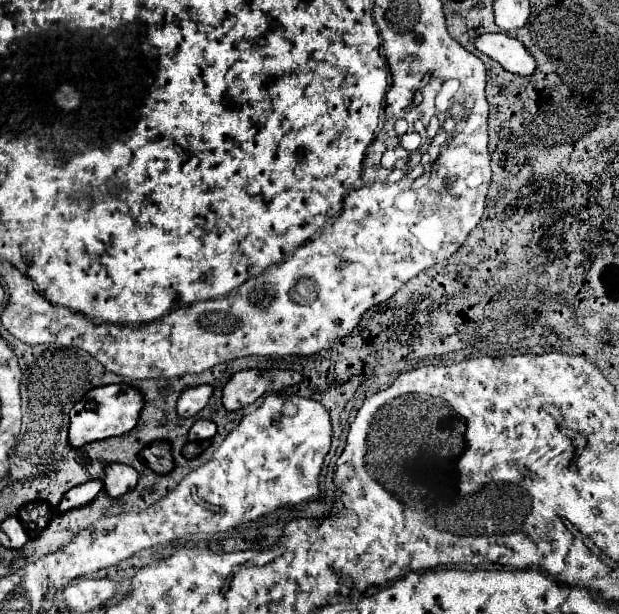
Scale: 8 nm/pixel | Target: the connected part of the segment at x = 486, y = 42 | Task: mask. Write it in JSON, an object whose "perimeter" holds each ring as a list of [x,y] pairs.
{"perimeter":[[[481,34],[475,40],[479,52],[497,60],[505,70],[517,76],[531,76],[535,72],[535,58],[521,40],[507,34]]]}

